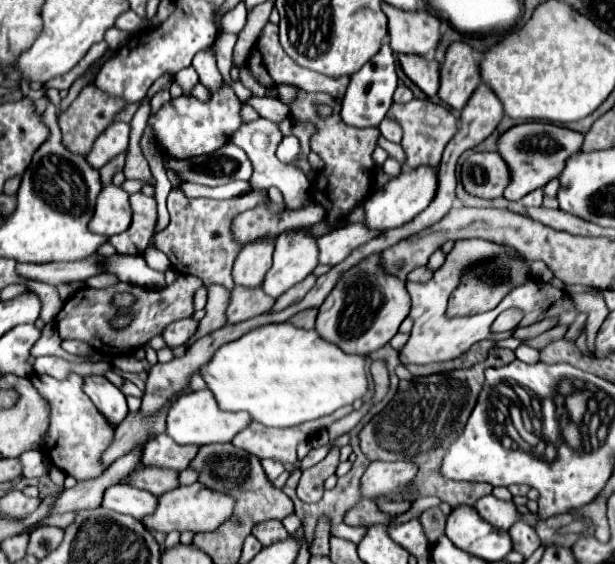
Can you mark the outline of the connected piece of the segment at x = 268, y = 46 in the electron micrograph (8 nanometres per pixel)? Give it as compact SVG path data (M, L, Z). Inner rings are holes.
M266 24L264 30L260 32L254 48L252 48L252 54L250 54L250 60L248 60L248 68L250 72L256 76L256 80L260 84L264 84L266 88L272 88L272 86L278 86L278 84L292 84L296 88L302 88L306 92L326 92L338 100L344 98L344 92L350 84L350 78L330 78L330 76L324 76L324 74L318 74L318 72L312 72L312 70L306 70L302 66L298 66L280 46L278 42L278 26L274 24Z

